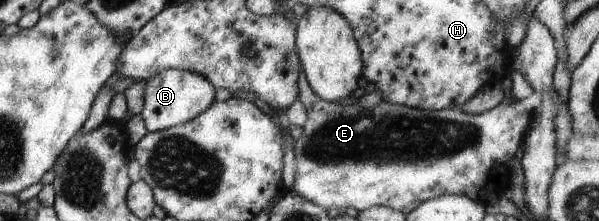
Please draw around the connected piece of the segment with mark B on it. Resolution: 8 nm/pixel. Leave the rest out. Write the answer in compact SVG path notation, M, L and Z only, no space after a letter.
M167 68L144 81L144 98L140 115L147 132L185 123L206 110L214 101L215 86L189 70Z

